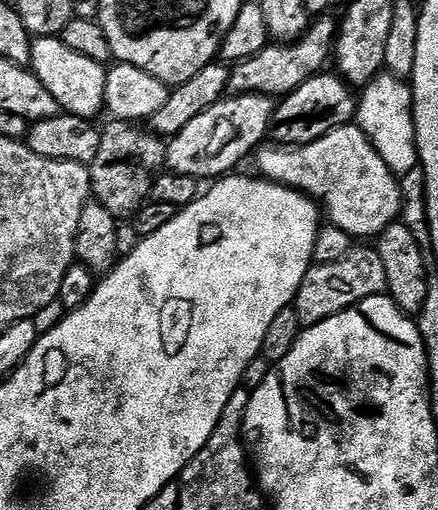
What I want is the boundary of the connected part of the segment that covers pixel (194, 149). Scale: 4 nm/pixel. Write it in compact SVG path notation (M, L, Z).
M240 94L224 97L213 104L179 134L170 139L167 148L167 166L180 174L198 174L207 180L227 176L238 162L260 149L262 140L273 126L276 103L266 94Z

